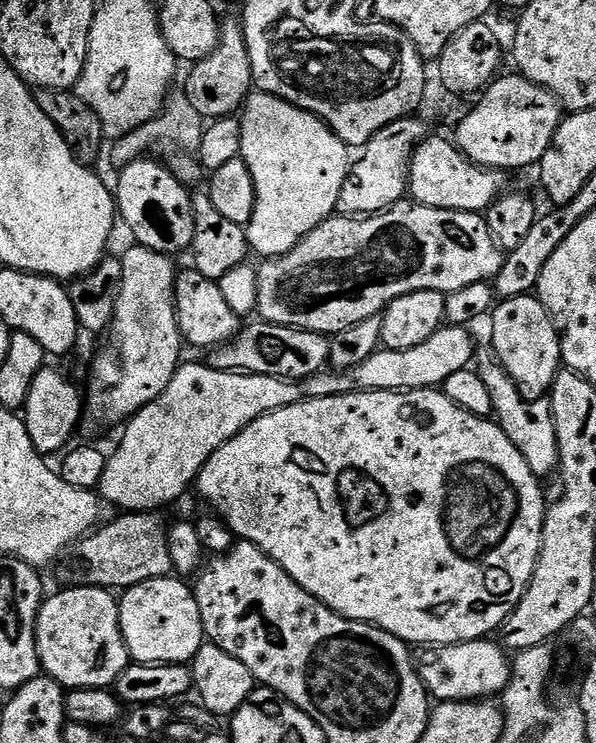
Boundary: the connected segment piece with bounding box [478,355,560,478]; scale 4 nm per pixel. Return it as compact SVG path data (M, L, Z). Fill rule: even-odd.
M491 355L479 357L480 365L478 371L482 382L486 382L486 390L490 390L490 402L494 413L495 423L500 425L500 429L518 446L522 458L526 458L526 466L537 478L545 478L557 471L560 466L560 447L558 446L558 434L556 433L556 423L552 417L552 401L545 398L543 400L527 400L518 390L518 386L506 374L506 370L500 365L500 361Z

